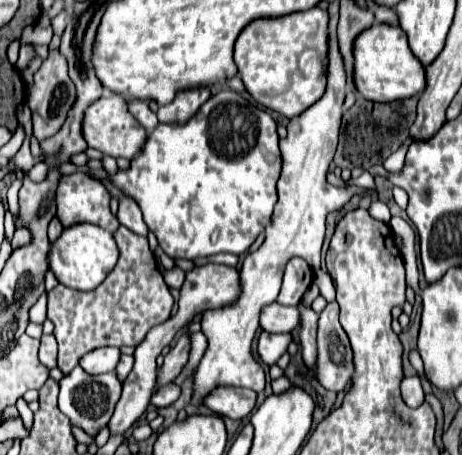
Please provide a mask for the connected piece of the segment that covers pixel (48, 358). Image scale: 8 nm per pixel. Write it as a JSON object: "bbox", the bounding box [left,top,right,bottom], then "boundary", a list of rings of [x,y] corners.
{"bbox":[39,335,57,367],"boundary":[[[43,335],[41,337],[41,347],[39,347],[39,359],[43,365],[57,367],[57,341],[53,335]]]}

